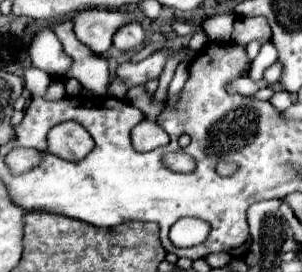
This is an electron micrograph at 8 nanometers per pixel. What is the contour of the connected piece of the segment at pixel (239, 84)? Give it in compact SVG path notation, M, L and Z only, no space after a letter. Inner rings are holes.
M247 76L235 78L231 82L227 82L227 92L235 92L235 94L243 94L243 96L251 96L253 92L257 92L259 88L265 88L267 82L259 80L259 82L251 82Z

